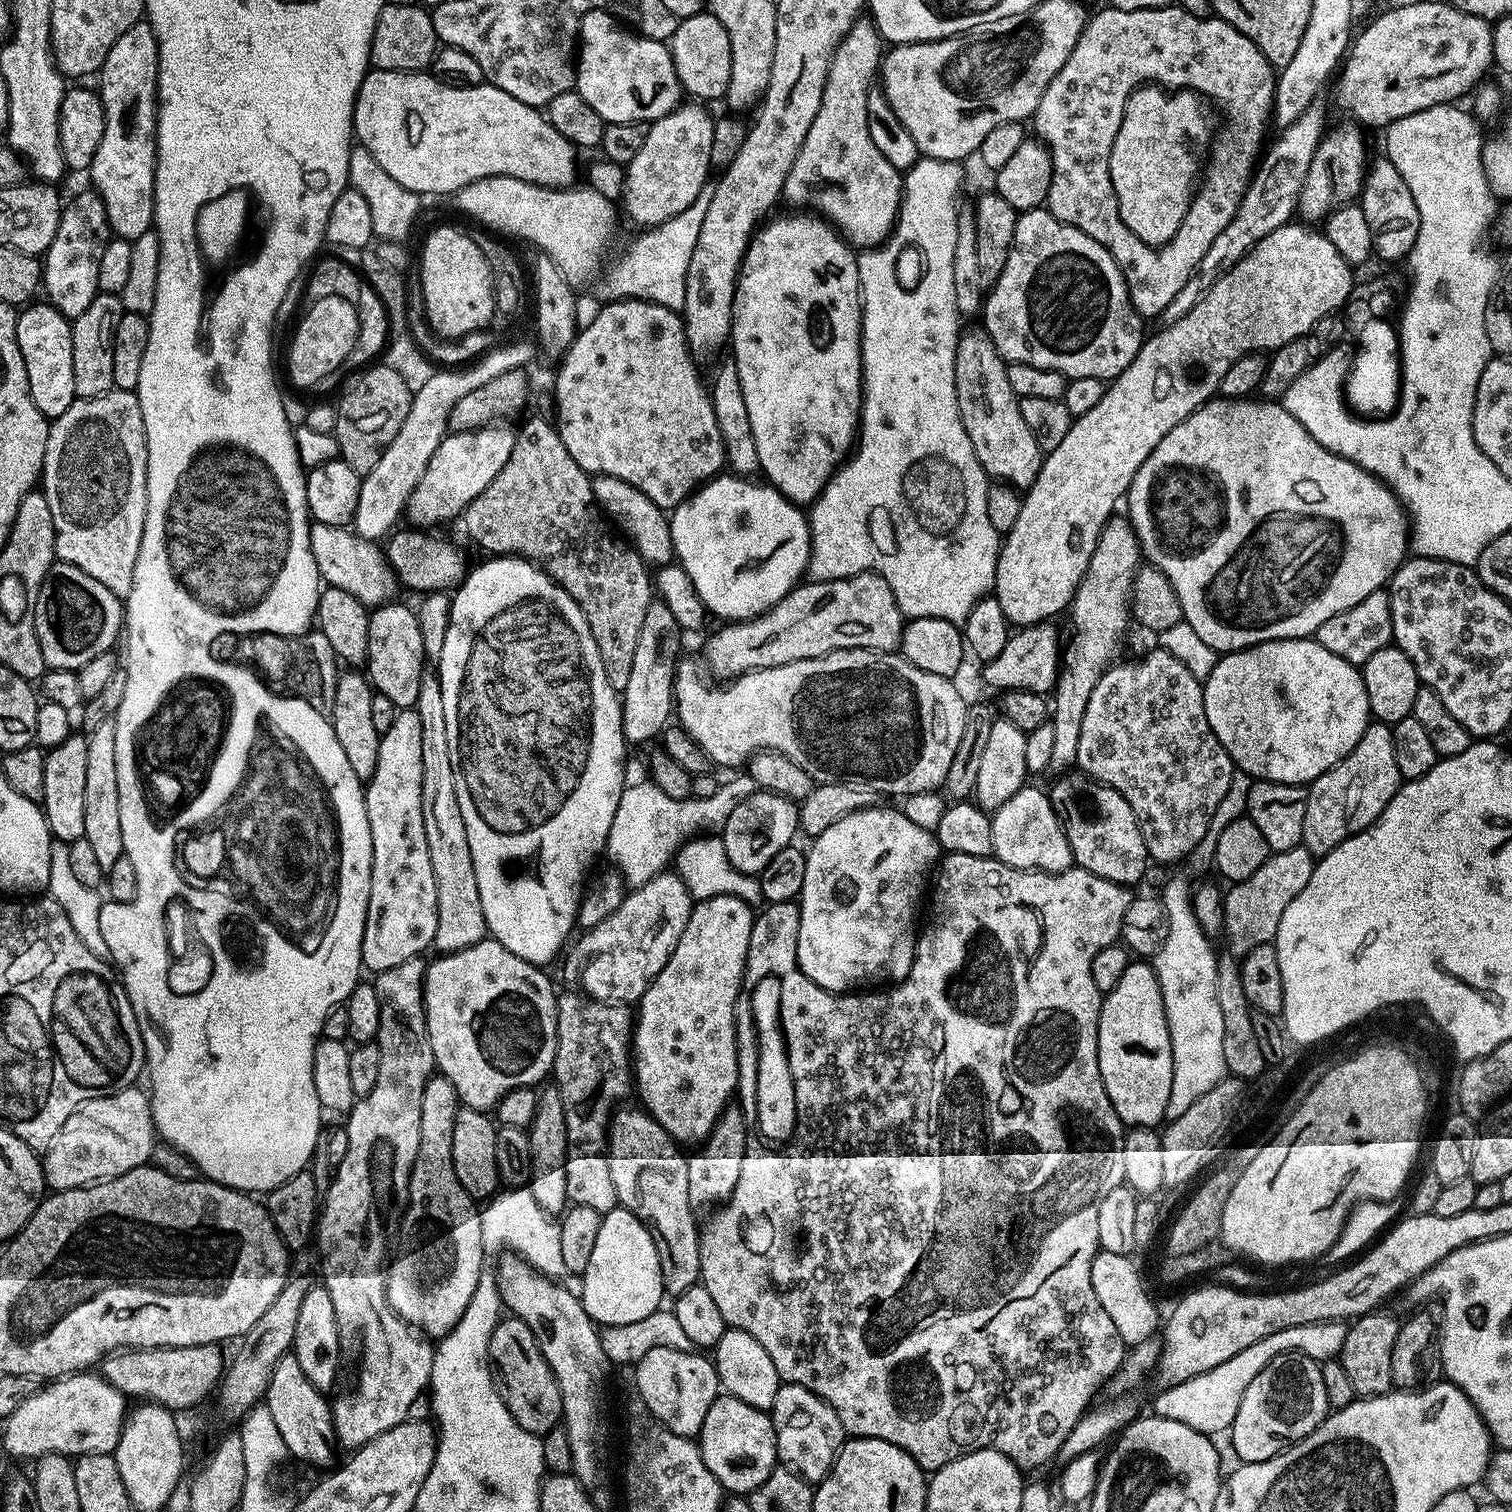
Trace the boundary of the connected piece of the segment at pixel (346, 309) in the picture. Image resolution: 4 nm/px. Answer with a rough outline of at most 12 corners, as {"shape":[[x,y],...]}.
{"shape":[[311,301],[288,376],[312,388],[358,348],[356,305]]}

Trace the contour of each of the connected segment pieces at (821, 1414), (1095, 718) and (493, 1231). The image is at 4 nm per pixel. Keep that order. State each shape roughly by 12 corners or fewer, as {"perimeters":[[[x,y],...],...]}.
{"perimeters":[[[781,1383],[770,1409],[776,1459],[828,1475],[846,1433],[827,1402]],[[1163,650],[1102,674],[1079,771],[1183,861],[1234,771]],[[526,1186],[481,1209],[485,1255],[567,1277],[559,1223]]]}

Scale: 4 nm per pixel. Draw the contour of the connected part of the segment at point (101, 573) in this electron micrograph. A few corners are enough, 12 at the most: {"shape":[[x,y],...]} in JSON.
{"shape":[[135,391],[51,421],[56,560],[126,598],[146,522]]}

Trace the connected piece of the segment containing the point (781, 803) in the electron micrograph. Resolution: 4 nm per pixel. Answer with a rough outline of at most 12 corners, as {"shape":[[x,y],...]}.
{"shape":[[757,790],[722,839],[739,872],[758,874],[798,836],[797,801]]}

